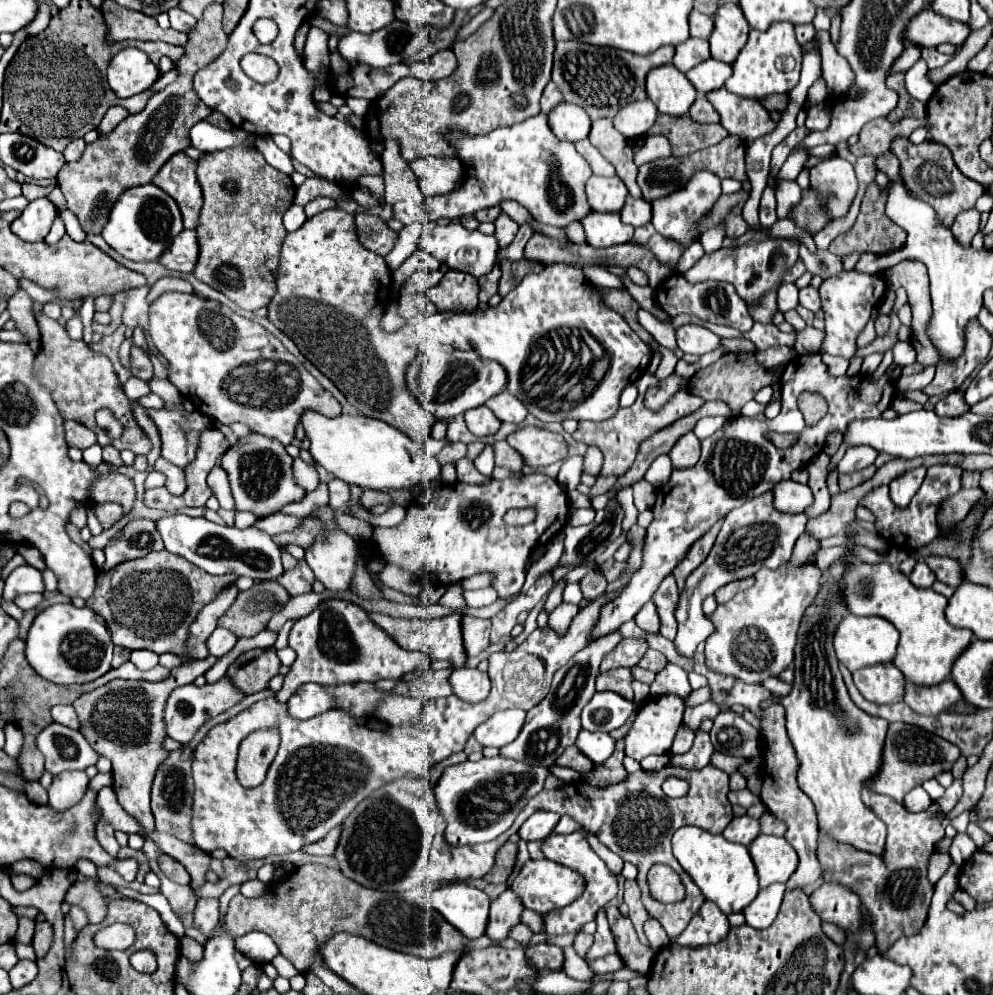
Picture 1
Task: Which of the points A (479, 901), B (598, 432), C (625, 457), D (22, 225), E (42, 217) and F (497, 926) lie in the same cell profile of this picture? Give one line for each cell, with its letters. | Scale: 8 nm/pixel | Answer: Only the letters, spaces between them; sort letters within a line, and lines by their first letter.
A
B C
D E
F

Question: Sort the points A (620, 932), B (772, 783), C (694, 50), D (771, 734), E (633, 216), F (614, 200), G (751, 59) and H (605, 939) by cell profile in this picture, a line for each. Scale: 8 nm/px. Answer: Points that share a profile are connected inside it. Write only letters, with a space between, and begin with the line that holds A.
A
B D
C
E
F
G
H

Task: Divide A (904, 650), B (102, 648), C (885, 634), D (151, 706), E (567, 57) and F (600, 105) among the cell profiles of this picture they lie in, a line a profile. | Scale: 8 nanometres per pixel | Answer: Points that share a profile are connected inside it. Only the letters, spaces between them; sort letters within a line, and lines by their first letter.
A
B
C
D
E F

